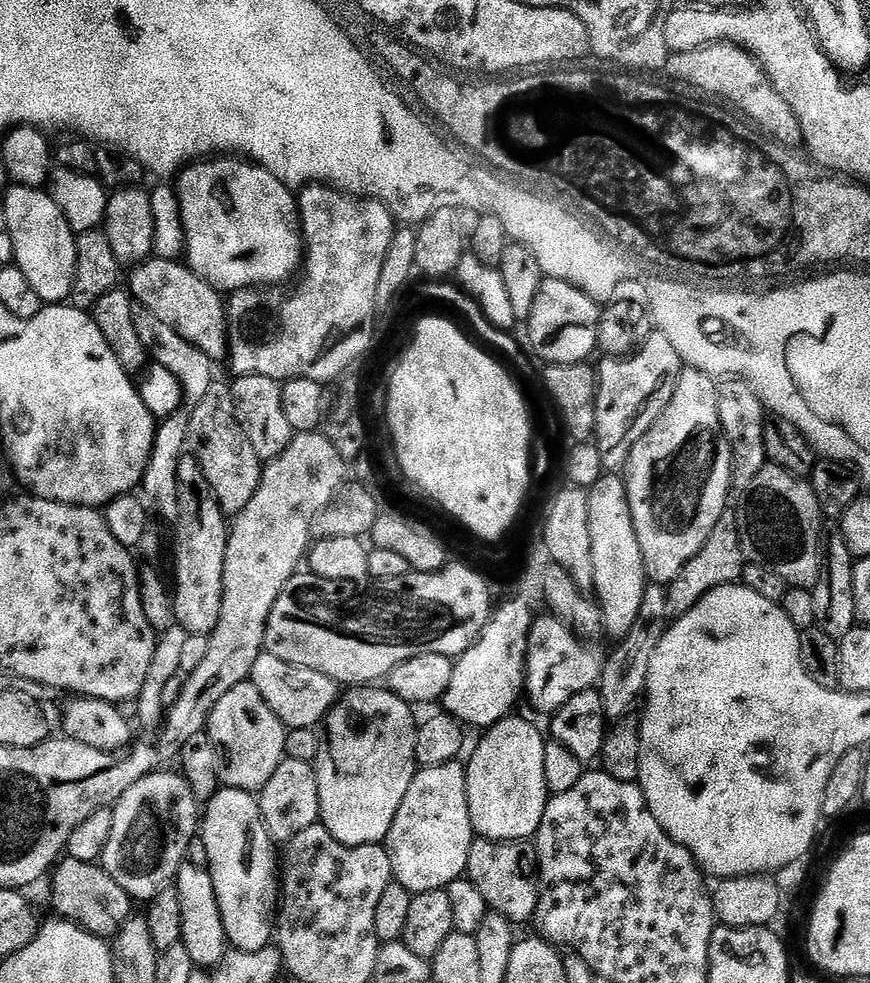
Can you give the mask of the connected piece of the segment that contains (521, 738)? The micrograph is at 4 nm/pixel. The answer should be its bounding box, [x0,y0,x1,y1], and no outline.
[466,718,550,842]

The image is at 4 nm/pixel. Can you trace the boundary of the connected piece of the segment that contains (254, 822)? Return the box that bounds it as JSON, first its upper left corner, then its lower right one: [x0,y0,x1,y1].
[202,792,282,952]

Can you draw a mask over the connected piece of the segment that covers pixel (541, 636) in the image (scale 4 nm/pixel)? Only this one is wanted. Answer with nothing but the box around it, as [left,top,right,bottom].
[526,614,602,714]

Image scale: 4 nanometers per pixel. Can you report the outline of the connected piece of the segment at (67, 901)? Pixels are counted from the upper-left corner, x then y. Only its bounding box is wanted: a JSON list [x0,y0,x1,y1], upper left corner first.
[51,858,134,942]

